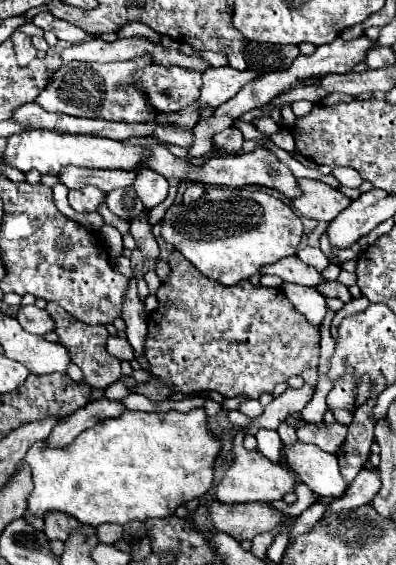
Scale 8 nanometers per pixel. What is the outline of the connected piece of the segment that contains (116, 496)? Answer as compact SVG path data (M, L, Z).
M194 409L190 413L178 413L178 411L168 411L168 413L144 413L144 411L130 411L130 413L122 413L120 419L110 419L110 421L104 421L102 425L94 425L94 429L86 429L82 431L70 445L66 447L50 447L46 441L36 441L26 457L16 465L16 471L22 469L22 465L30 465L32 469L32 479L34 479L34 489L30 493L30 499L28 499L28 513L34 515L34 517L46 517L48 513L52 511L60 511L60 513L66 513L70 517L76 517L80 523L84 525L92 525L92 527L98 527L102 523L118 523L118 525L124 525L128 521L146 521L146 519L152 519L152 517L166 517L166 515L172 515L176 511L178 505L182 505L184 501L190 501L190 499L196 499L196 497L202 497L210 485L212 485L212 463L216 459L220 451L220 443L206 431L206 413L204 409Z

